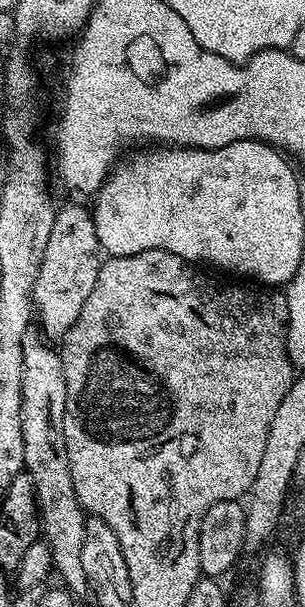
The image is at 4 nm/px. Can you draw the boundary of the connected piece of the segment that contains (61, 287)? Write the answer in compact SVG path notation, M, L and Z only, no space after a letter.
M60 205L53 220L53 232L49 232L49 244L45 244L41 272L33 291L37 322L40 322L38 325L46 337L48 334L55 340L62 340L70 332L79 316L79 309L85 300L89 300L89 292L93 292L93 284L97 284L97 272L101 265L99 254L101 247L92 211L83 206Z

